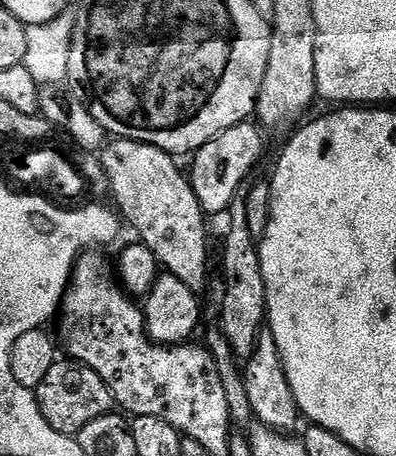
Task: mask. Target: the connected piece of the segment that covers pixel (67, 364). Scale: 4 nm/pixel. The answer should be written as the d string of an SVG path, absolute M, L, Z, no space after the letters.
M73 359L55 360L53 367L48 370L48 376L36 390L36 396L40 415L48 419L48 427L72 438L77 438L87 423L92 423L92 419L100 419L100 415L108 415L116 409L108 383L104 383L104 379L100 379L92 367Z

